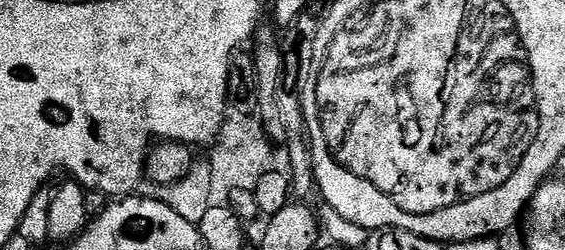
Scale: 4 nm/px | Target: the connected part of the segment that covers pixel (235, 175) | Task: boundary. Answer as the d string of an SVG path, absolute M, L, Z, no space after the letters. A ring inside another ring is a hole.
M228 110L216 141L207 155L214 192L227 195L235 190L249 190L257 185L259 179L276 170L275 152L272 142L263 129L258 116Z

